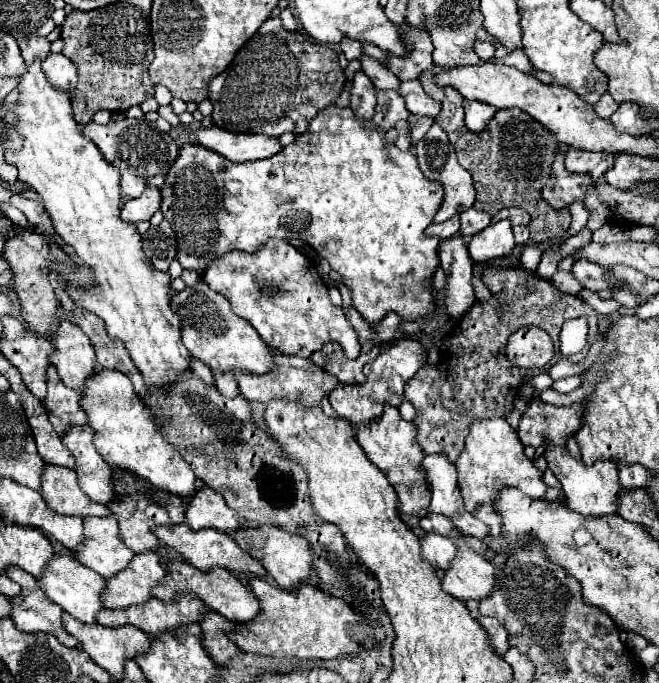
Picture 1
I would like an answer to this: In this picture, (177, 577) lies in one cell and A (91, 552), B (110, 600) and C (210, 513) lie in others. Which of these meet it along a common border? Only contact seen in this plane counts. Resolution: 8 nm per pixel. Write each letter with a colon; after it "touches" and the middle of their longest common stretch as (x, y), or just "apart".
A: apart
B: touches (158, 582)
C: apart

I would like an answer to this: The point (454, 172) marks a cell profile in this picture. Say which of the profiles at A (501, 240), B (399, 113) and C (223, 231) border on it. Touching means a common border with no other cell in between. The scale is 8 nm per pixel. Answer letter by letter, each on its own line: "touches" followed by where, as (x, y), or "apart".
A: apart
B: apart
C: touches (431, 179)

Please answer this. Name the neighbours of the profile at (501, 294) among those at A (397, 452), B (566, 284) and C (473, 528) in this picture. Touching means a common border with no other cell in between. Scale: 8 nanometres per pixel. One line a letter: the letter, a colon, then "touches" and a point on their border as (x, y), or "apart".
A: touches (417, 439)
B: touches (561, 289)
C: touches (443, 457)

